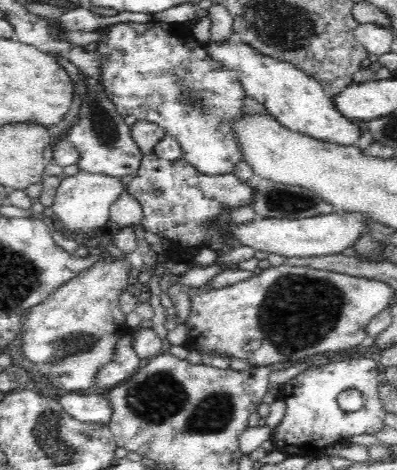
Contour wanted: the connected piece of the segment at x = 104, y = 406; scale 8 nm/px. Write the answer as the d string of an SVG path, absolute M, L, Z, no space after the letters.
M105 392L96 395L78 395L66 393L66 397L58 399L62 407L78 421L84 423L105 424L109 426L112 419L112 404Z

